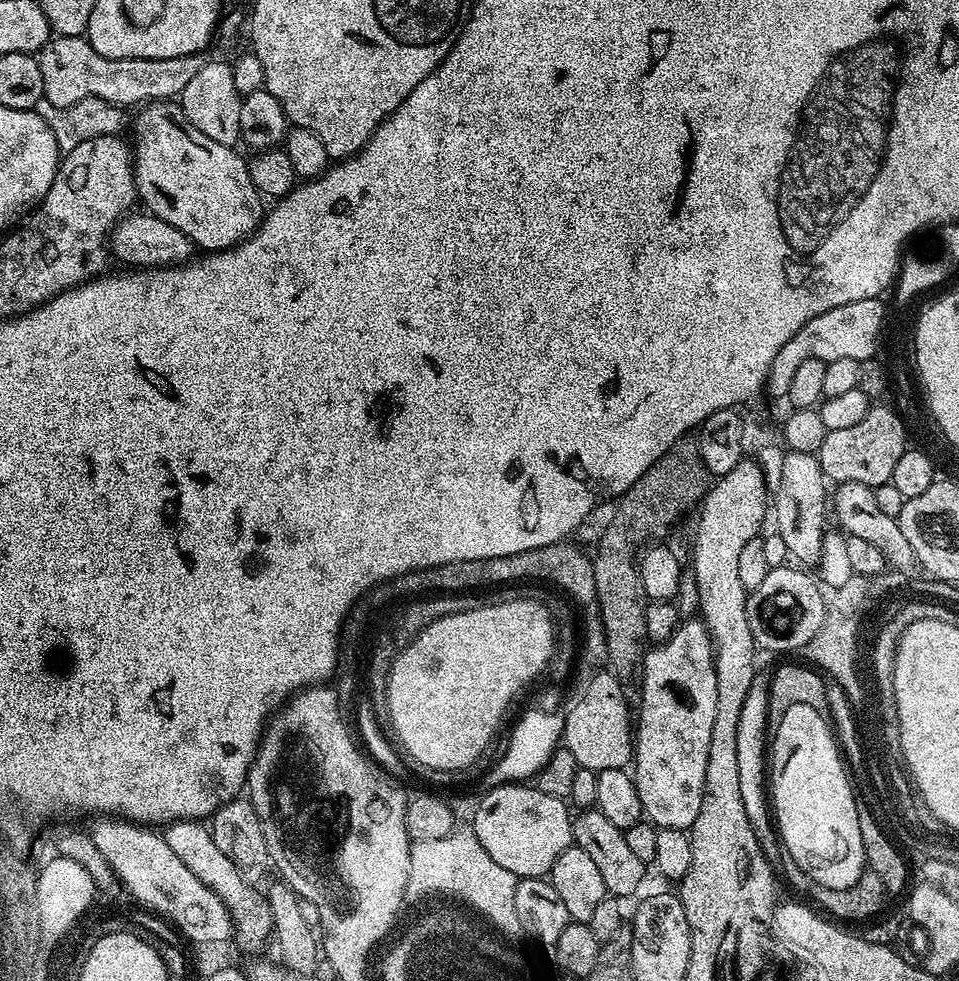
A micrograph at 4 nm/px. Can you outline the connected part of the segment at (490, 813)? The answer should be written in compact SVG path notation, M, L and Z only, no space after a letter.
M524 782L499 784L483 794L470 821L482 848L494 862L519 878L547 877L558 862L558 854L573 847L574 816L568 813L569 805L561 797L542 794L542 790Z

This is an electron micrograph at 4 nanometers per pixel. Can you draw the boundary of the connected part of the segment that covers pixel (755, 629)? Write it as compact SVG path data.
M800 566L769 568L758 590L747 593L746 622L750 622L750 634L761 649L768 652L800 652L818 634L824 621L826 596L811 571Z

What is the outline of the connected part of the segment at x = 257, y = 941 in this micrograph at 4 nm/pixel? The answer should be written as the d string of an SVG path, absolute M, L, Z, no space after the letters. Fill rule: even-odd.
M174 820L163 829L162 835L167 845L182 858L182 862L197 875L198 880L210 886L222 898L231 914L235 945L238 944L246 952L256 952L267 940L269 943L272 915L267 897L261 891L259 893L251 881L238 874L237 867L215 845L211 829L197 820Z

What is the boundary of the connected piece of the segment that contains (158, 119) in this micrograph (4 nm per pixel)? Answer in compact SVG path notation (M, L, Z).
M175 99L145 103L137 112L140 113L132 124L136 133L130 139L130 144L134 149L136 195L139 203L144 203L145 205L141 205L151 215L162 218L162 222L178 226L178 230L189 236L197 249L204 248L200 250L205 253L231 248L251 236L262 219L262 195L251 181L248 160L240 157L235 152L235 147L206 138L202 130L198 130L188 121Z

